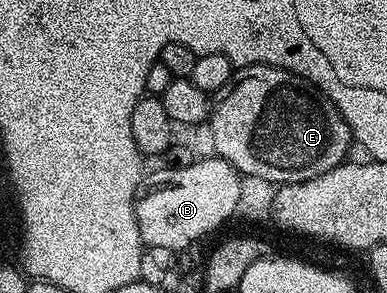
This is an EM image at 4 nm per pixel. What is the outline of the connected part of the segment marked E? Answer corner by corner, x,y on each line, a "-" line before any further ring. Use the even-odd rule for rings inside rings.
245,64
236,67
231,73
229,82
225,82
225,86
221,86
221,90
214,93
213,103
210,105
209,123
213,132
214,155
221,160
228,160
235,167
235,171
244,177
256,176
257,178
265,178
266,182
271,182
276,186
305,182
306,180
313,179
315,176
320,176
329,170
333,170
337,165
344,163
348,159
347,151
353,148
353,133
349,130
345,118
337,110
335,100
330,95
329,97
325,95
327,94
316,90
307,81
299,76
291,75
283,68
274,68
268,64

